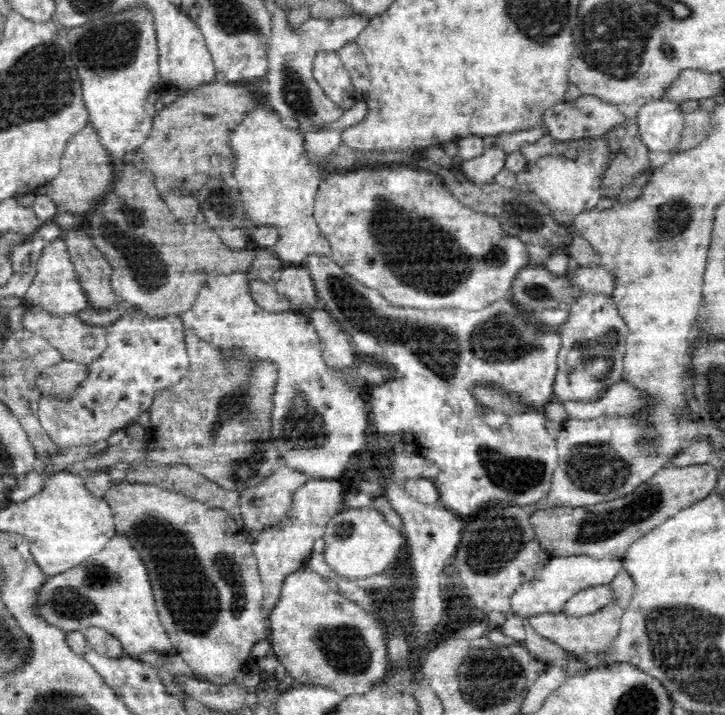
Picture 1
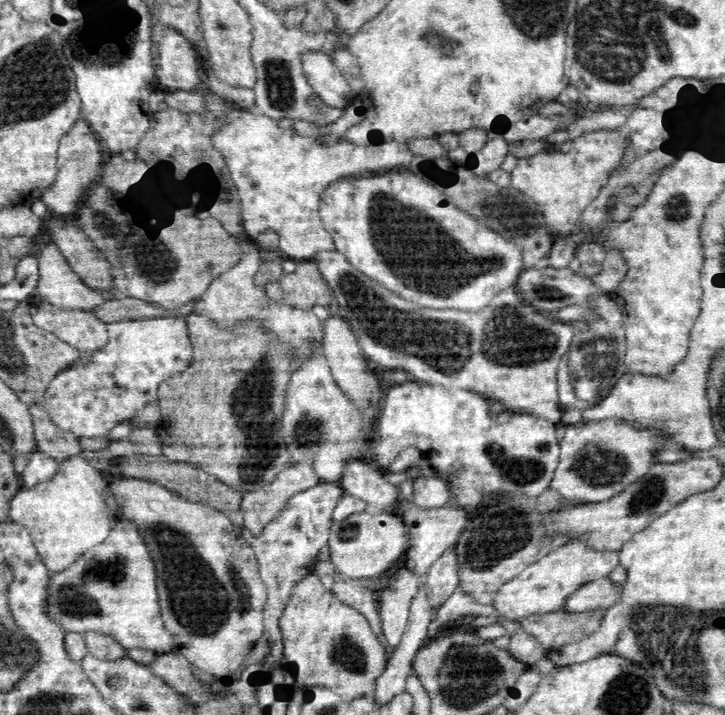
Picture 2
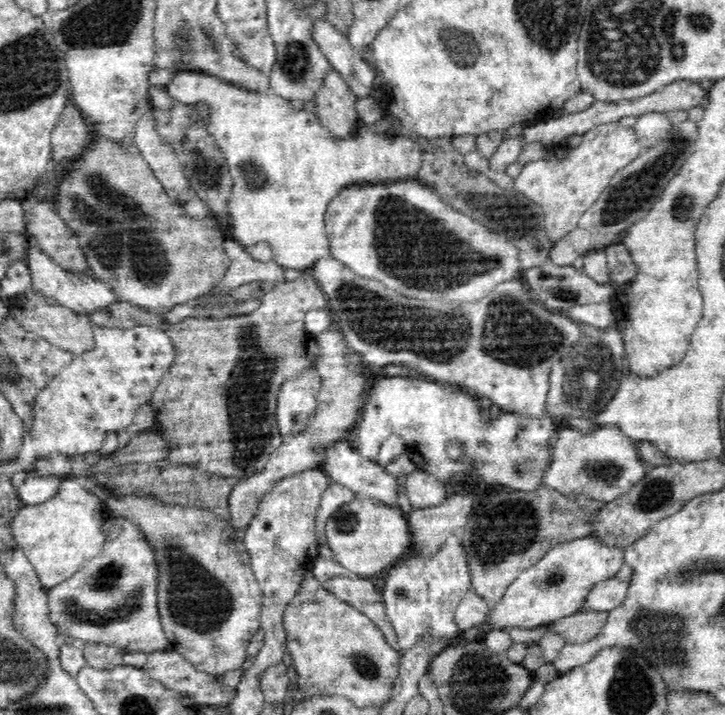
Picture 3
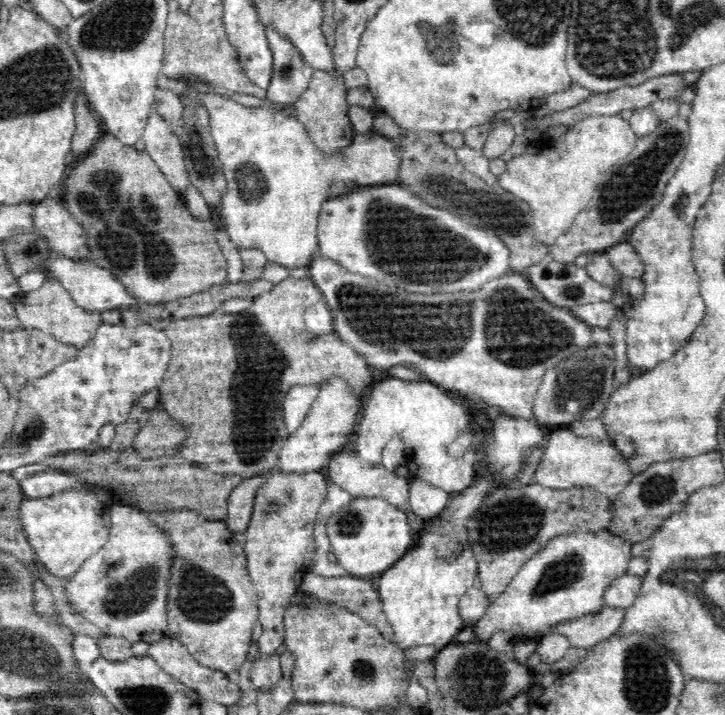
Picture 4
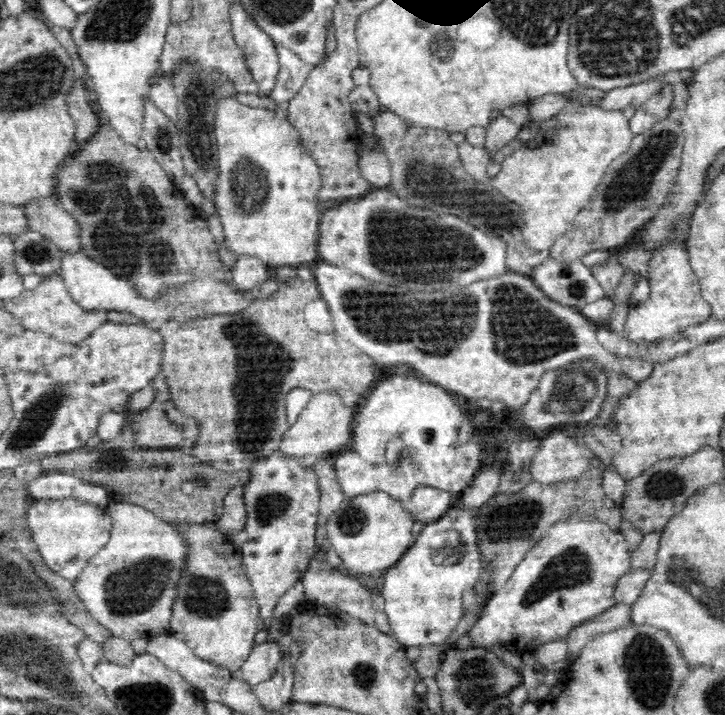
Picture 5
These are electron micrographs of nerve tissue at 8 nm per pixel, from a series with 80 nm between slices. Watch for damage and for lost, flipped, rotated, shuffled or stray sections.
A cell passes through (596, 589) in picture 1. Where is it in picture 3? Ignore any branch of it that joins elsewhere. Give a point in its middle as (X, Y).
(609, 595)

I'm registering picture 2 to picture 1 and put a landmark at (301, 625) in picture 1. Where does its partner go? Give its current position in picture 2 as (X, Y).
(304, 626)

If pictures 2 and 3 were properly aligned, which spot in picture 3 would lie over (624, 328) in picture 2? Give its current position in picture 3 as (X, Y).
(624, 333)

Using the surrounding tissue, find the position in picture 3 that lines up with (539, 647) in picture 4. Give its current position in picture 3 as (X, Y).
(533, 650)

